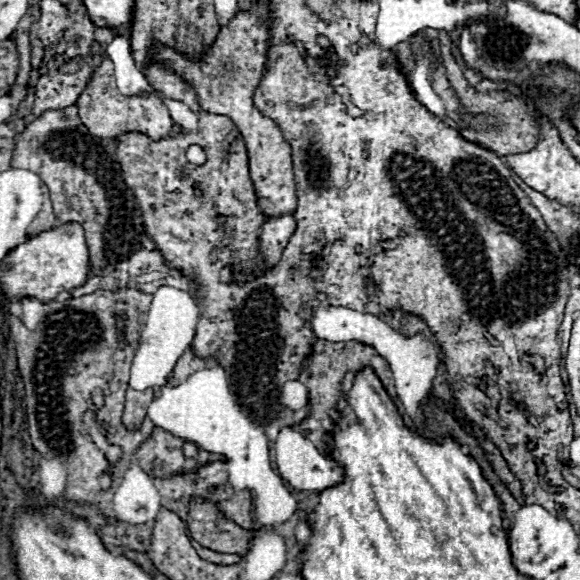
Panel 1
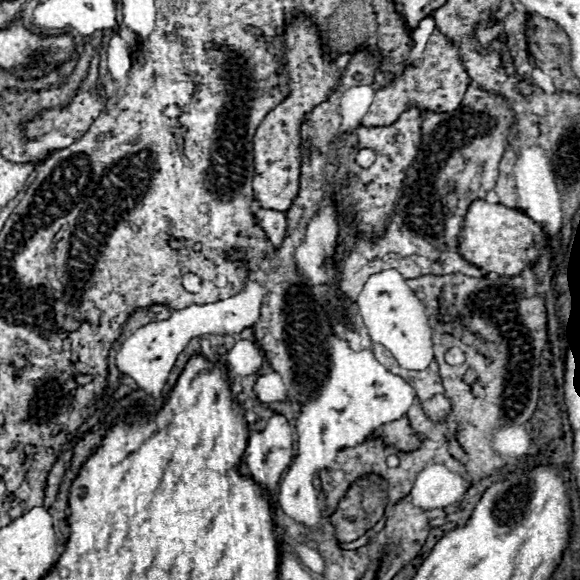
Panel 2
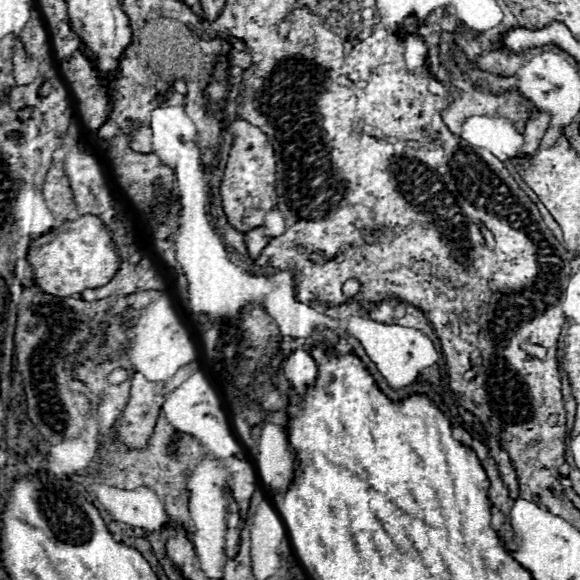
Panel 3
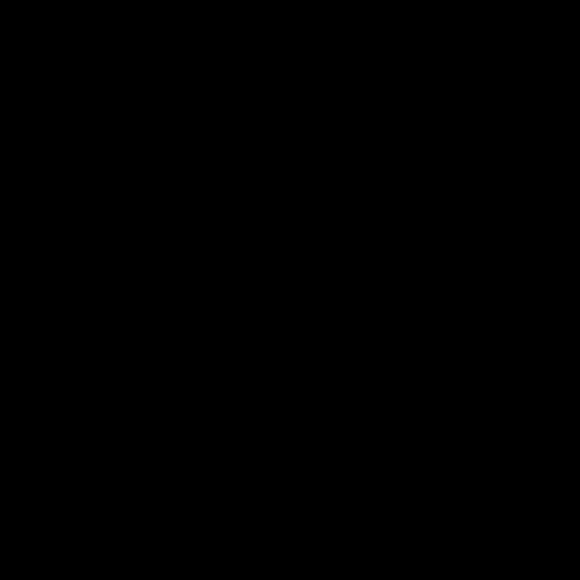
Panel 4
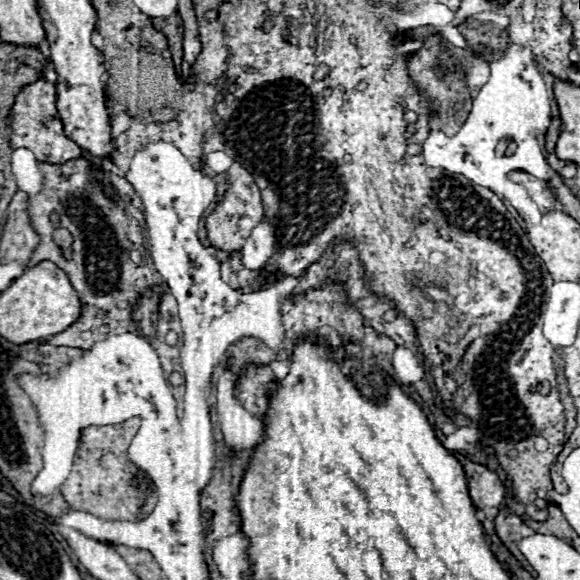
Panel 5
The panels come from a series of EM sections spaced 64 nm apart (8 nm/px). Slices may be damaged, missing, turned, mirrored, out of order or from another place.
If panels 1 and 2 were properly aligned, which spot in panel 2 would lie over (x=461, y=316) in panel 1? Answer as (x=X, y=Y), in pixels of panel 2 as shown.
(x=95, y=319)

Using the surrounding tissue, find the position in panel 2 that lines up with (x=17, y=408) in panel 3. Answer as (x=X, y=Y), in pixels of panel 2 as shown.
(x=553, y=383)

